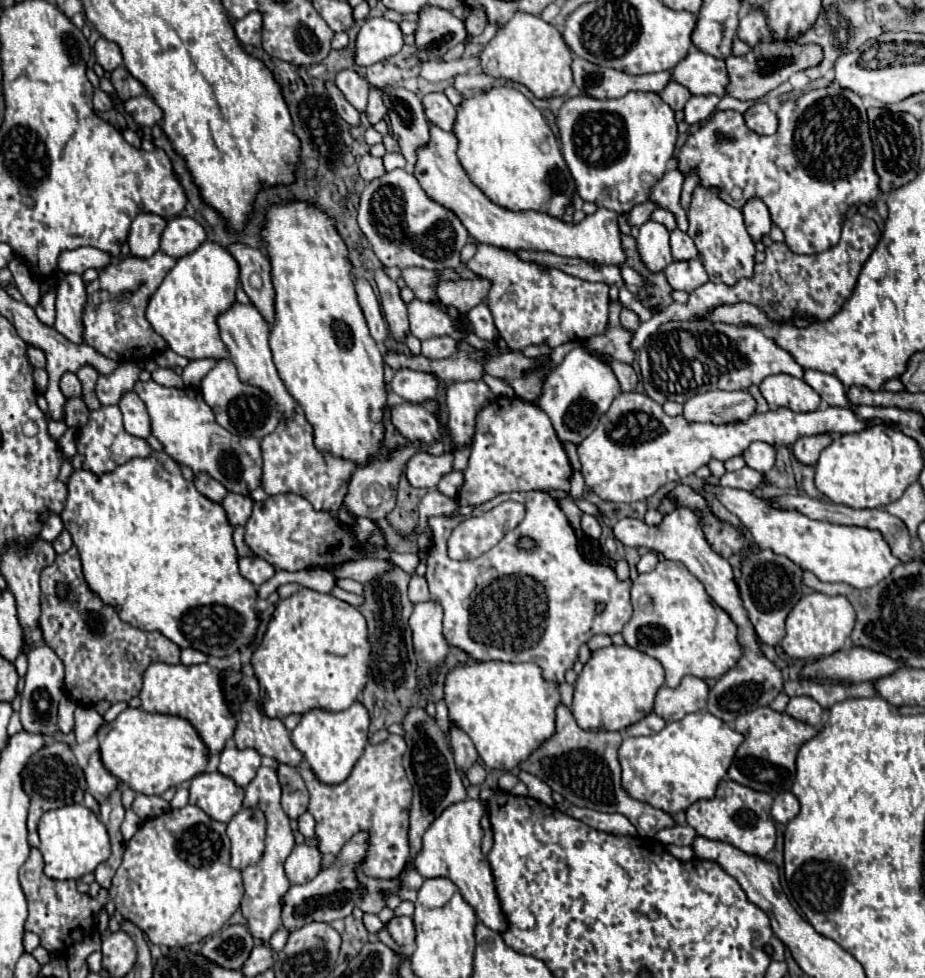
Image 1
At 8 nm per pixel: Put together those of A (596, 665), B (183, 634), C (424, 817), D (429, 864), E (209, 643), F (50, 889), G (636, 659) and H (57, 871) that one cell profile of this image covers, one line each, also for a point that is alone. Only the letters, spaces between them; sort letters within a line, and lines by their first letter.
A G
B E
C
D
F
H

